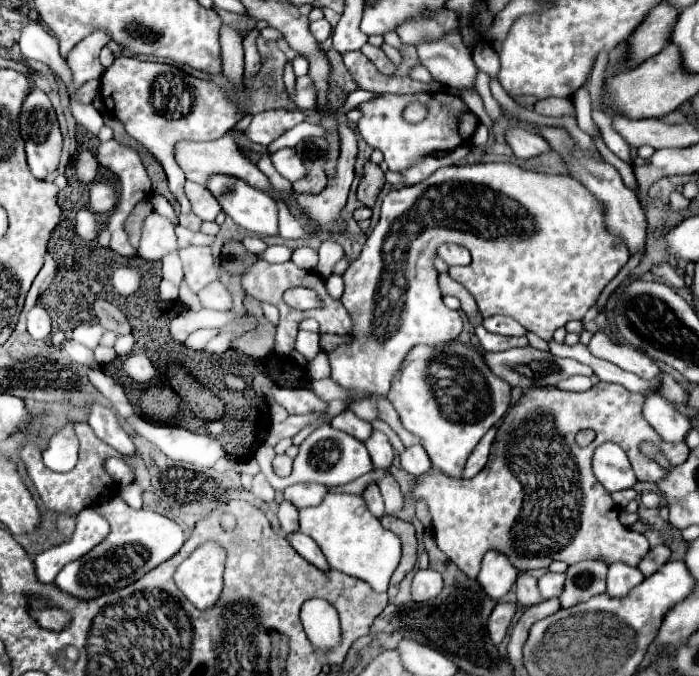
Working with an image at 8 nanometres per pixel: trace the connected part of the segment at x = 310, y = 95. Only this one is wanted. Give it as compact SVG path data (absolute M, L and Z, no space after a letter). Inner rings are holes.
M309 75L297 77L295 95L291 97L291 101L293 101L299 109L303 109L303 111L315 107L315 103L317 103L317 101L315 101L315 83L313 83L313 79L311 79Z

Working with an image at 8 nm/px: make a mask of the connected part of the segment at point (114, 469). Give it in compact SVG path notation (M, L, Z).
M107 457L103 461L103 467L111 475L115 485L119 485L119 489L123 489L125 485L129 485L133 481L133 469L121 457Z

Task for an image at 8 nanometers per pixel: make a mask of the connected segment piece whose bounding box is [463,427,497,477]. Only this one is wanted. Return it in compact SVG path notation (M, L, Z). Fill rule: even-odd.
M493 427L493 429L489 429L487 431L487 435L481 439L481 443L473 449L473 453L469 455L469 459L467 459L467 463L465 463L465 477L473 477L475 473L479 473L483 467L485 467L485 463L487 463L487 457L489 457L489 447L491 447L491 443L493 443L493 439L495 439L495 431L497 431L497 427Z

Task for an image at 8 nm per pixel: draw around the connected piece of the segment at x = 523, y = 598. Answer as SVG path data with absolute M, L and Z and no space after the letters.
M519 571L519 577L517 577L517 601L521 605L535 605L541 601L539 597L539 589L537 589L537 579L531 577L529 573L523 573Z

